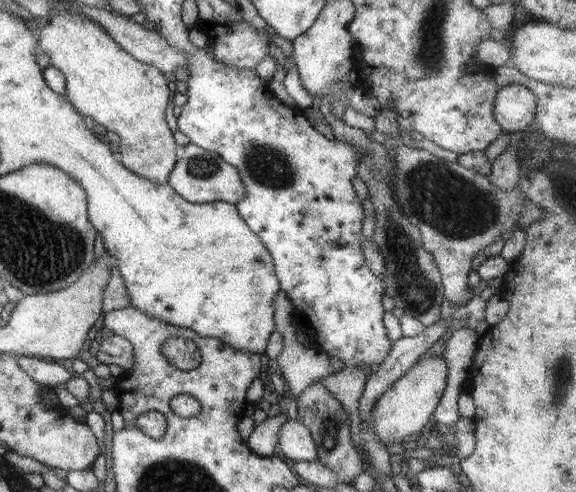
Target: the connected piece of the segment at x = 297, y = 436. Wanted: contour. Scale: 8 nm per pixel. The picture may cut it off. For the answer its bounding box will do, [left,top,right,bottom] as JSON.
[278,419,317,461]

